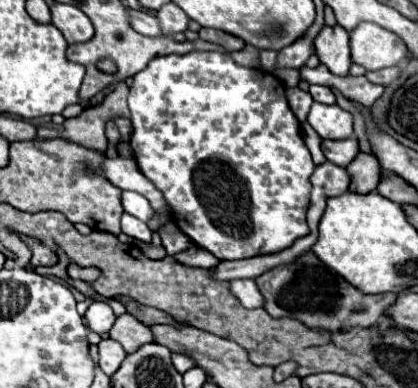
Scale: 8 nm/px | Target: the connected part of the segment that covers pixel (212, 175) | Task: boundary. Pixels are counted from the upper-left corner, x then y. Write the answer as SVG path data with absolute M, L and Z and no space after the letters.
M209 51L209 53L187 53L187 55L163 55L155 57L143 71L139 71L129 85L129 109L131 109L131 151L133 157L141 169L141 173L163 193L167 199L167 205L171 207L171 215L179 231L183 231L197 247L213 253L219 261L227 259L249 259L257 255L269 255L279 253L291 243L295 243L299 237L305 237L309 233L307 227L307 209L309 209L309 193L311 183L309 177L315 171L313 159L309 149L305 147L301 133L299 133L299 121L289 109L289 103L285 99L283 85L271 75L261 69L249 69L237 65L227 53Z

